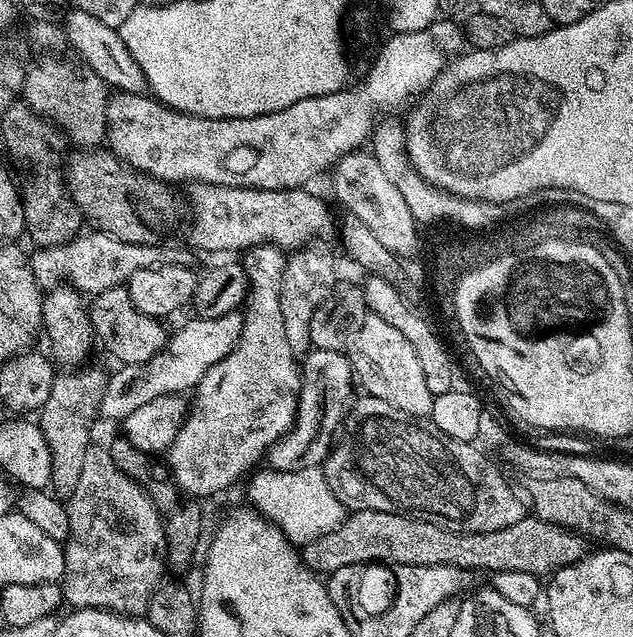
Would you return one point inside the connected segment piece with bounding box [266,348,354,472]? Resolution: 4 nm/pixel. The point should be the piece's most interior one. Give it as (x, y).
(311, 422)

